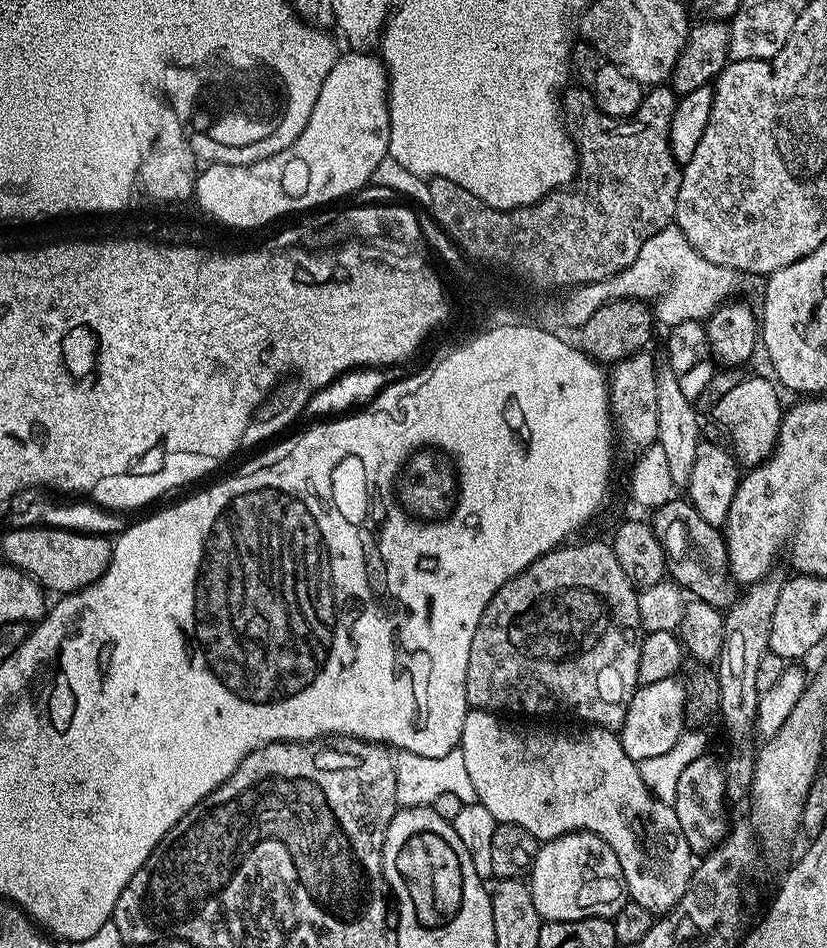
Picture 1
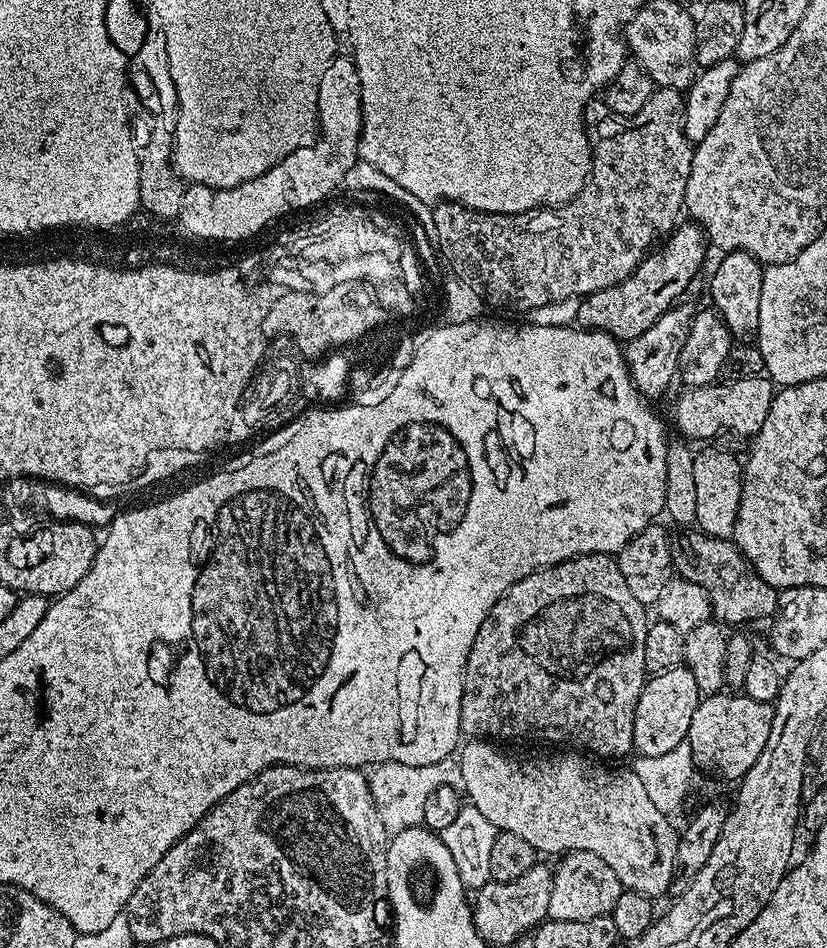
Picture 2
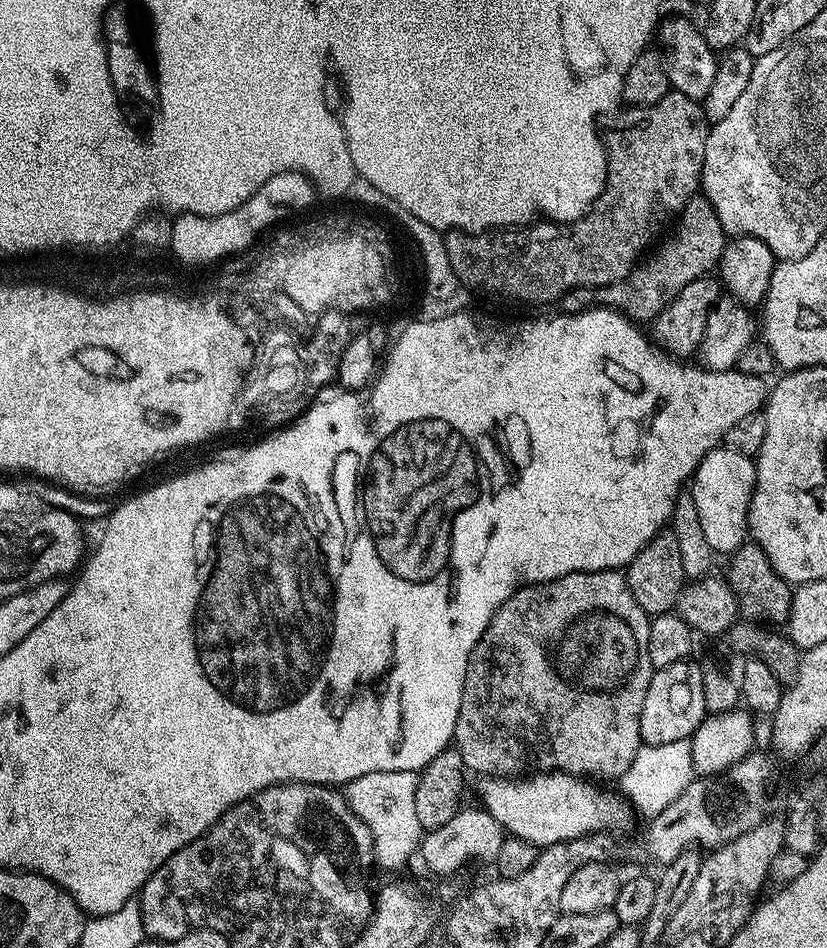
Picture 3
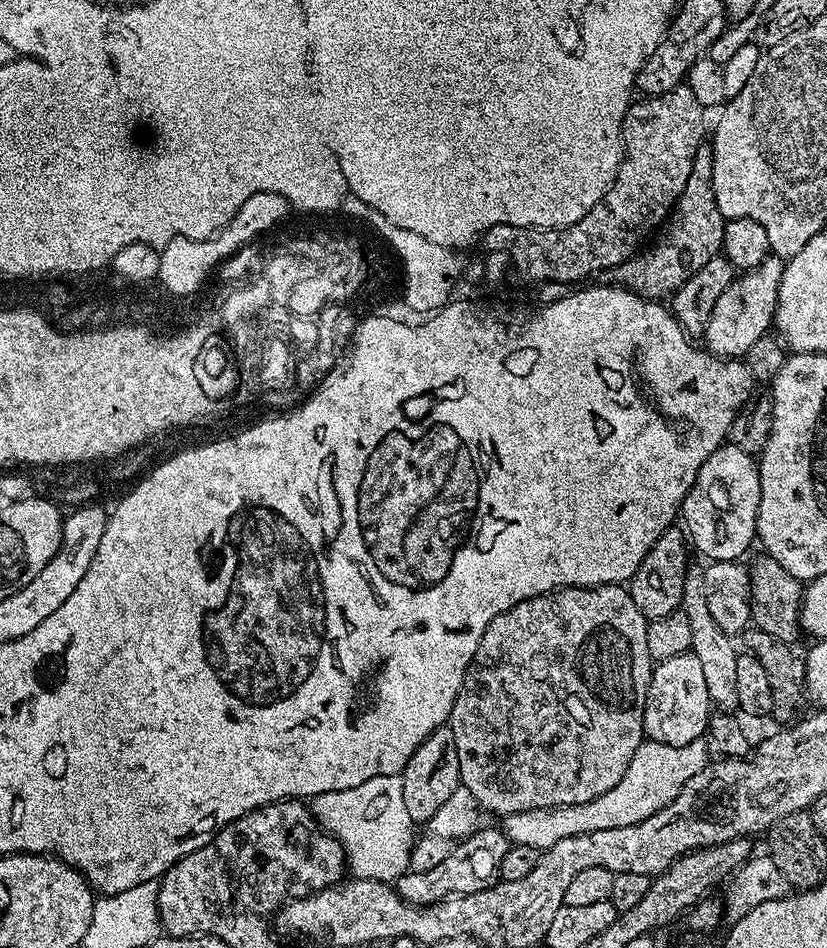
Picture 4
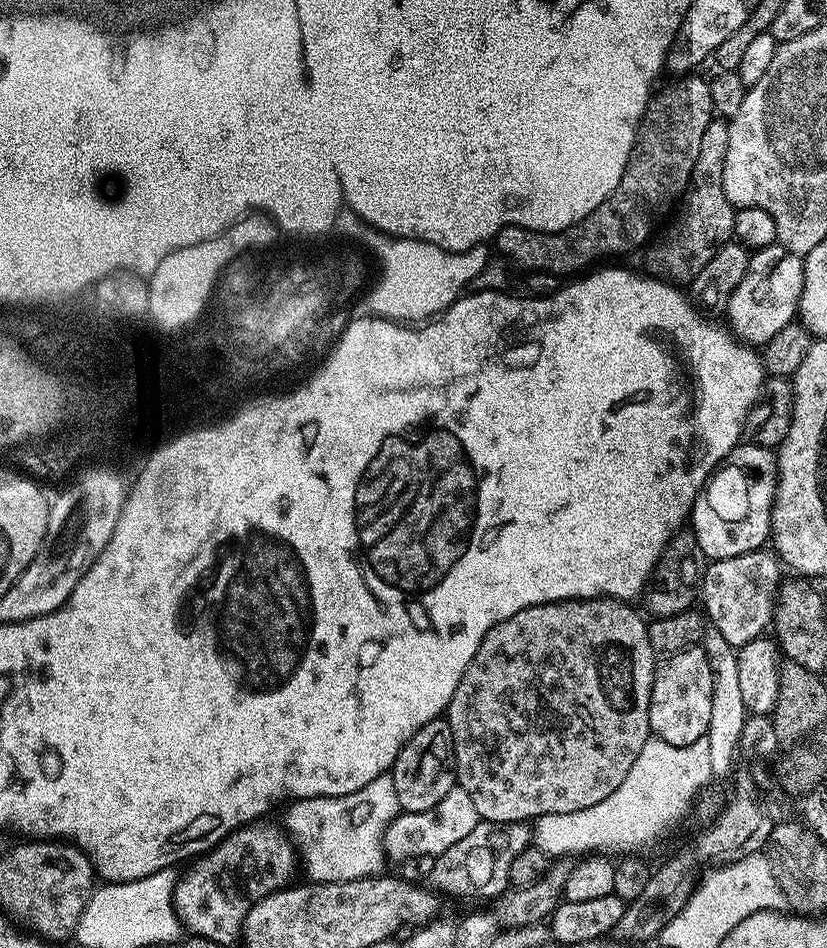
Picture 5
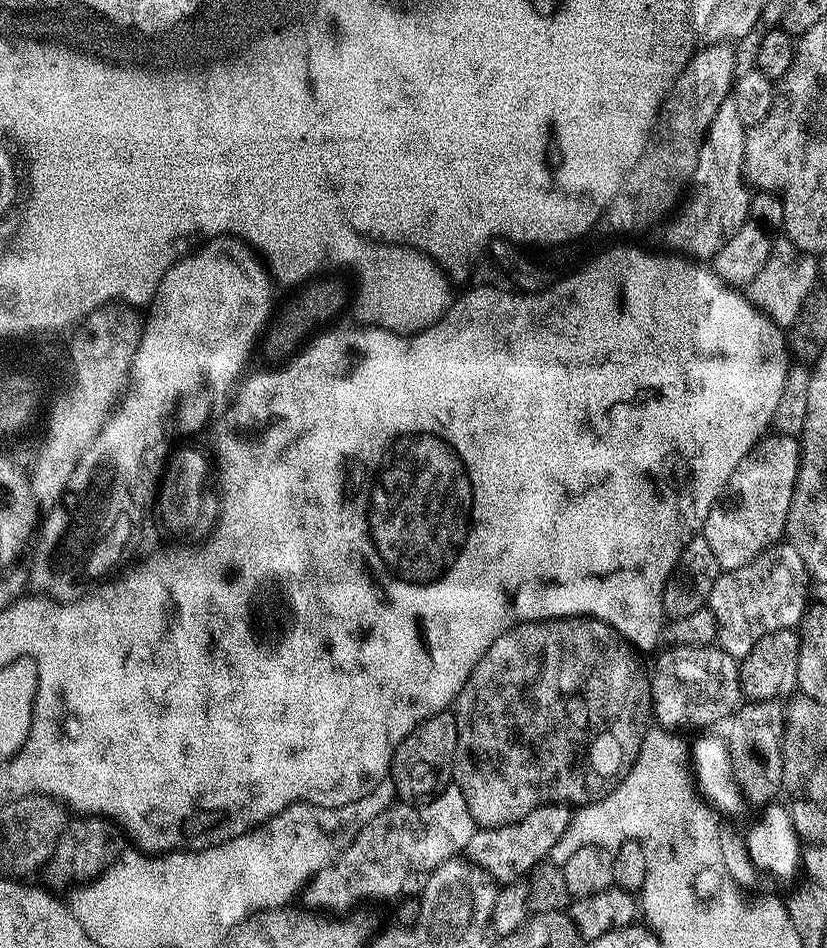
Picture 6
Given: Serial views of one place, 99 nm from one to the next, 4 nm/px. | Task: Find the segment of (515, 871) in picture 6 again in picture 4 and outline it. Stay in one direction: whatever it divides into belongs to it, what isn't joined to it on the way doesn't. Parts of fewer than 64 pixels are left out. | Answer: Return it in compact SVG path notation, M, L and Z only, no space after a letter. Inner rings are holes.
M481 827L471 836L461 839L438 866L431 867L425 873L405 872L394 881L396 893L411 904L423 906L445 900L448 896L474 894L478 890L486 890L491 884L497 883L502 858L506 858L509 846L508 835L499 827Z

